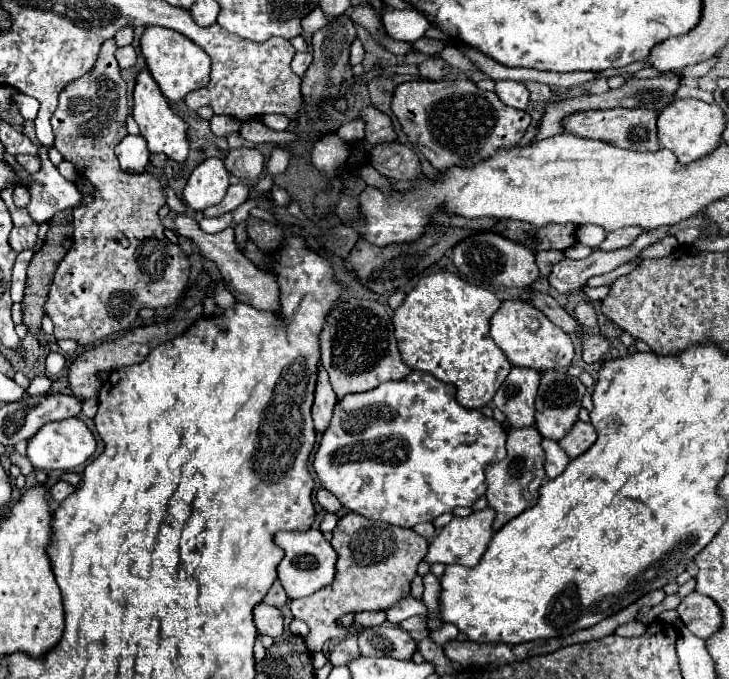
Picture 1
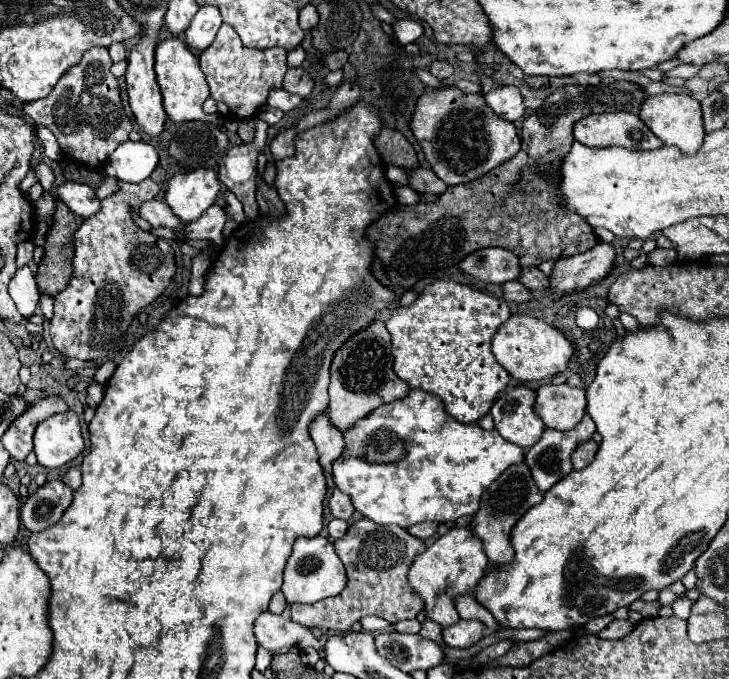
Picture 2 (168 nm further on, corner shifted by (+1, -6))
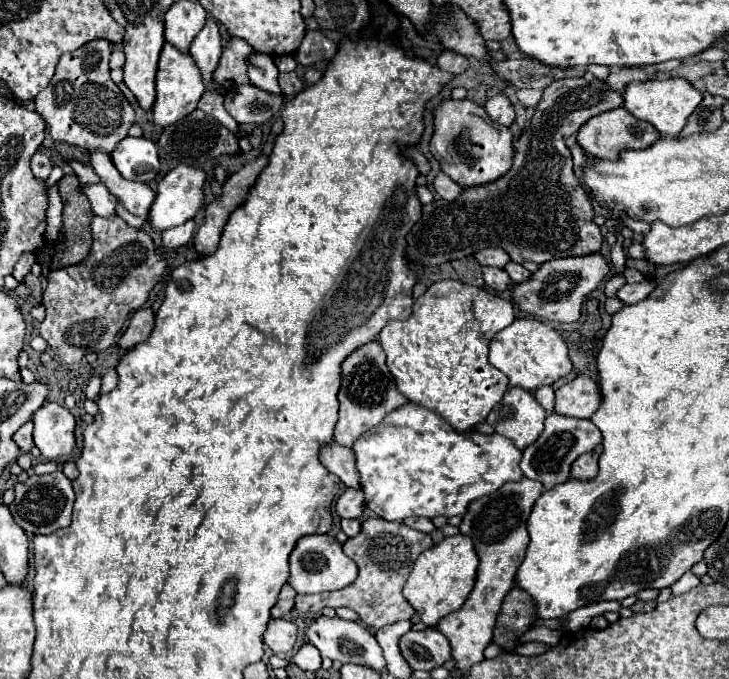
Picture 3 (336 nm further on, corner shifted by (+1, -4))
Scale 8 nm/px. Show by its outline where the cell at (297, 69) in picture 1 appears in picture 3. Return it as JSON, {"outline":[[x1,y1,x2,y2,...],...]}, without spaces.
{"outline":[[292,71,292,73,280,73,278,85,286,97,294,97,304,89,304,81]]}

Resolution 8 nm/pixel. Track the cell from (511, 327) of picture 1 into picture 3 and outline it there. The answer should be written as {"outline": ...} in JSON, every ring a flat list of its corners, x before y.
{"outline":[[532,317,516,319,508,327,504,327,490,341,488,361,508,377,510,387,520,387,530,393,536,391,538,387,552,385,554,381,558,381,560,377,572,371,568,347,562,341,562,337,548,323,542,323]]}

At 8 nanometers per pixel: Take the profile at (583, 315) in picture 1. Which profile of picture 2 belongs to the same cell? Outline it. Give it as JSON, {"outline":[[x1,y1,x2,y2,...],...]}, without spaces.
{"outline":[[580,307,576,311,576,325,582,327,582,329,586,329,586,331,596,329,598,327,598,315,596,315,596,311,590,309,590,307]]}

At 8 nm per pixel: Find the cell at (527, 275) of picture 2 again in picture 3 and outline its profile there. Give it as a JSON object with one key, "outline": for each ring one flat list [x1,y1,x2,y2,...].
{"outline":[[514,261,506,263,506,265,504,265,504,271,510,275,512,283,520,283,522,279,528,279,528,277,530,277,530,271,524,269,520,263,514,263]]}

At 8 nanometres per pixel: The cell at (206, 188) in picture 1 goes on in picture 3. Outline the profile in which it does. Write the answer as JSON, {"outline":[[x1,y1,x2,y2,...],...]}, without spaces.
{"outline":[[178,165,178,167,174,167,158,183,156,199,154,199,154,203,152,203,150,211,148,211,148,223,154,229,166,231,166,229,184,225,186,221,194,219,194,215,198,213,198,209,204,205,204,193,202,193,204,181,206,181,206,173,202,169,194,169,190,165]]}

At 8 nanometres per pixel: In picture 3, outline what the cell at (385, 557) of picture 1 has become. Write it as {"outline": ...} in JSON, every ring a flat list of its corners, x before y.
{"outline":[[380,517,366,519,362,523,360,535,348,539,344,543,344,553,356,561,358,565,358,579,332,593,316,593,316,595,298,595,296,597,296,609,298,611,312,611,318,613,324,607,350,607,360,615,360,621,368,625,370,629,380,629,384,625,410,619,414,615,412,607,406,603,402,595,402,587,418,559,418,555,426,549,430,549,434,543,428,533,414,531,410,527,404,527,400,521,384,521]]}

